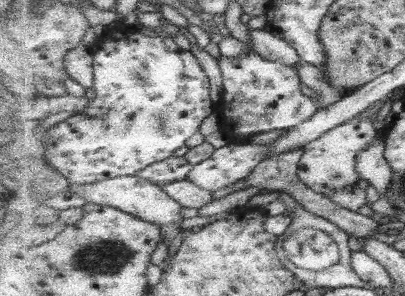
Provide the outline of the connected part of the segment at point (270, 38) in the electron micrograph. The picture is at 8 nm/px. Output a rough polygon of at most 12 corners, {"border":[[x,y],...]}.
{"border":[[249,30],[253,51],[297,68],[296,48],[267,30]]}

